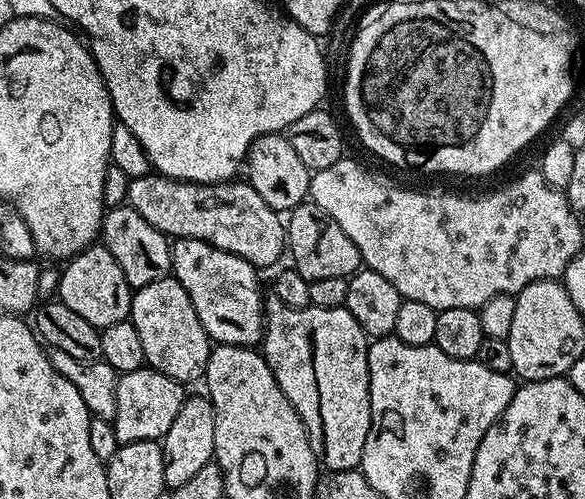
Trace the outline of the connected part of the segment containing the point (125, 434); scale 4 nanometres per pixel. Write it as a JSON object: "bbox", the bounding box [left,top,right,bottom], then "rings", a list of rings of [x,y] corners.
{"bbox":[111,366,186,445],"rings":[[[146,366],[120,373],[115,390],[115,418],[111,421],[118,445],[164,441],[167,430],[171,430],[171,422],[175,422],[186,398],[186,385],[175,378],[167,378],[167,374],[154,368]]]}

